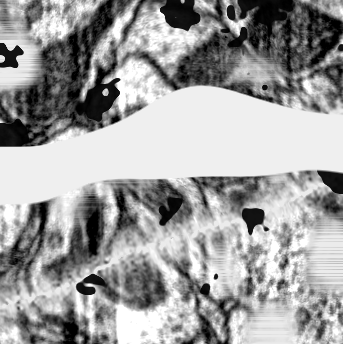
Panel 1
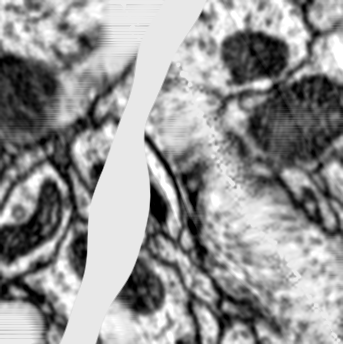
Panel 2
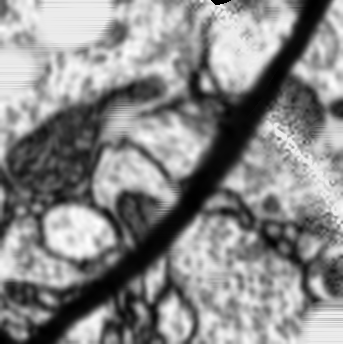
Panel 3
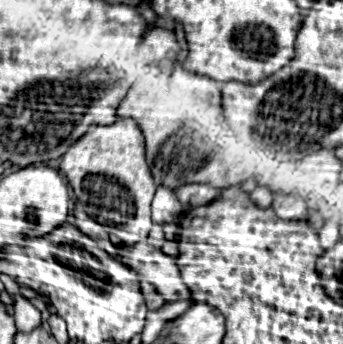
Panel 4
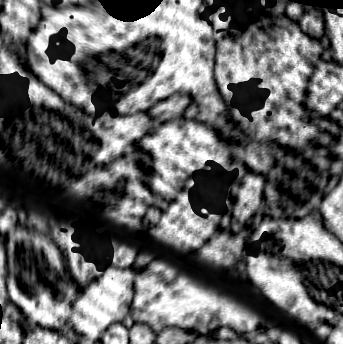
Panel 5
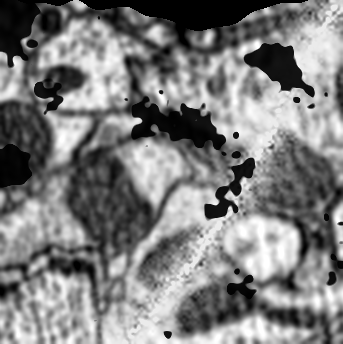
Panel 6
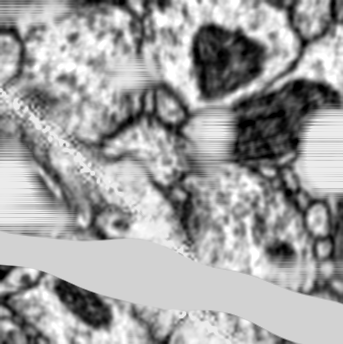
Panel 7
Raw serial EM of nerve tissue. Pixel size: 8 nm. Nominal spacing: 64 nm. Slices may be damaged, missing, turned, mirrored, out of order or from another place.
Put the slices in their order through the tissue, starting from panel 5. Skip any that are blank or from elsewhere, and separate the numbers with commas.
5, 7, 2, 1, 4, 6, 3

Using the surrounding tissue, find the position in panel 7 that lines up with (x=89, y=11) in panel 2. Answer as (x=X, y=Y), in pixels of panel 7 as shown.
(x=122, y=49)

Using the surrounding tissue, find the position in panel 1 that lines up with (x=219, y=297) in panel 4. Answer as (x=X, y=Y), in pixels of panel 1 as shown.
(x=247, y=297)

